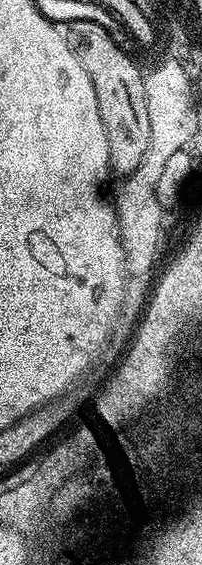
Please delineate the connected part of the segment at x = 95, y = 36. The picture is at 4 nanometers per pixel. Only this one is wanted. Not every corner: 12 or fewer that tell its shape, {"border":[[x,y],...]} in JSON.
{"border":[[95,19],[71,22],[113,174],[148,140],[145,74]]}

